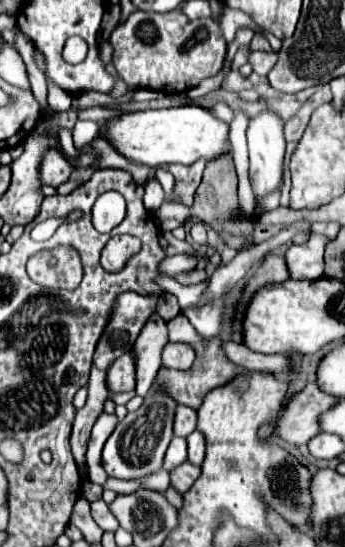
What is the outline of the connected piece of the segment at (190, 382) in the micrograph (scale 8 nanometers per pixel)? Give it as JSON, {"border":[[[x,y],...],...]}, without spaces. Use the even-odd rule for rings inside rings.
{"border":[[[213,339],[209,343],[209,347],[203,349],[203,359],[195,363],[195,369],[193,371],[169,371],[169,369],[161,369],[159,375],[157,375],[157,381],[163,383],[165,387],[169,387],[169,393],[171,397],[181,403],[181,405],[187,405],[191,409],[199,409],[201,403],[203,403],[203,397],[217,389],[217,387],[223,387],[227,385],[231,379],[235,379],[237,375],[241,375],[245,369],[243,367],[237,367],[235,363],[229,363],[229,357],[225,355],[223,351],[223,341],[221,339]]]}

